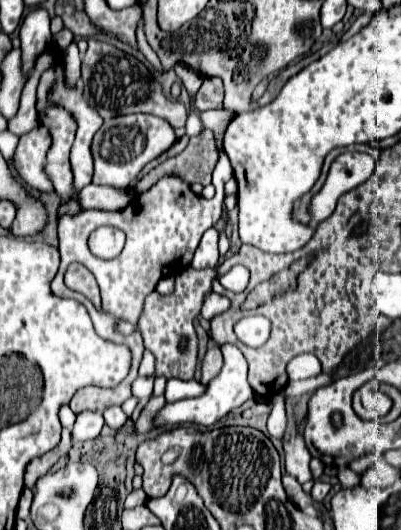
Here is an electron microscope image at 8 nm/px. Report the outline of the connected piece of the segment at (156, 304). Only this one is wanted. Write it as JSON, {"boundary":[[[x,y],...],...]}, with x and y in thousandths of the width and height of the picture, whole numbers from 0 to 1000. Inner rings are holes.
{"boundary":[[[509,506],[509,509],[454,509],[434,521],[434,551],[409,558],[389,547],[364,558],[359,585],[339,608],[339,623],[359,638],[364,660],[374,660],[389,672],[389,706],[414,713],[449,713],[449,717],[479,717],[489,698],[489,672],[494,672],[494,642],[484,626],[484,600],[499,592],[509,555],[524,551],[524,532],[534,528],[539,509]],[[464,642],[464,657],[449,657],[449,645]]]}

